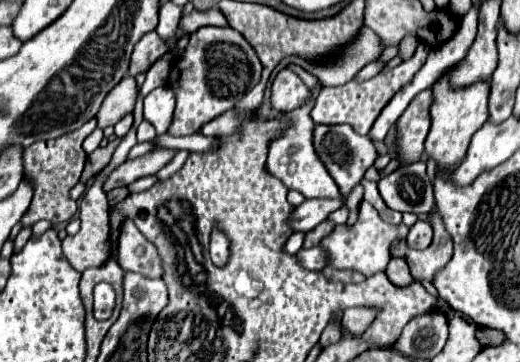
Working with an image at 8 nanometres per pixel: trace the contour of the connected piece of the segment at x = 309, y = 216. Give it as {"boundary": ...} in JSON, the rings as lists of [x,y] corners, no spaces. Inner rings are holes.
{"boundary":[[[343,198],[337,199],[306,199],[296,206],[288,218],[288,226],[294,232],[308,232],[316,224],[328,218],[328,214],[343,206]]]}

